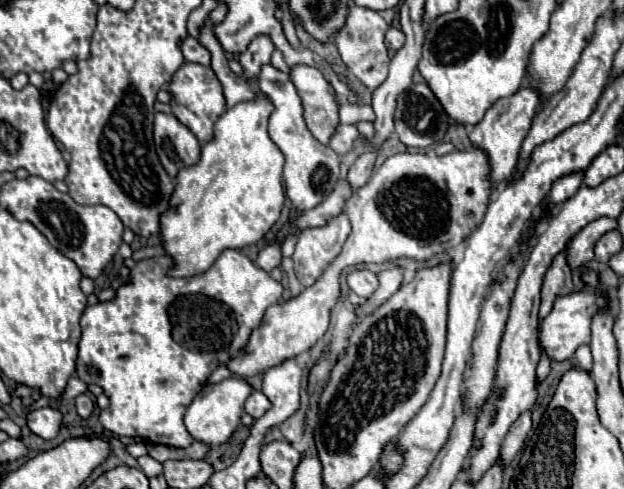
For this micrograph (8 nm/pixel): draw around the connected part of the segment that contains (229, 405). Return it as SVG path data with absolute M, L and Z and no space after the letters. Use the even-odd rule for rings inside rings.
M231 376L231 378L227 378L219 384L205 386L193 398L193 402L189 404L189 408L185 412L187 432L193 436L193 440L203 442L209 448L217 448L217 446L225 444L231 438L231 434L235 432L235 428L239 426L239 420L241 420L241 414L243 414L241 408L243 408L249 394L251 394L251 386L245 380L235 378L235 376Z

